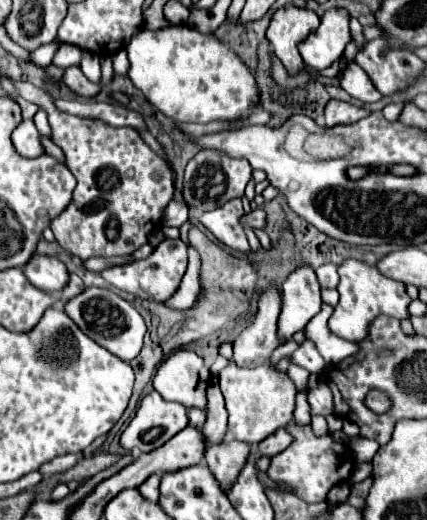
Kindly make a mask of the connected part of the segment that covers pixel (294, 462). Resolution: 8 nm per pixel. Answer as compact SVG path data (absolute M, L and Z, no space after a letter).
M292 422L292 424L288 424L286 430L292 434L294 442L290 448L282 450L282 454L272 456L270 468L268 468L270 480L278 482L278 486L282 490L292 492L296 498L300 498L308 504L326 500L330 488L346 482L354 470L354 456L350 454L350 446L332 440L330 434L316 436L312 432L310 424L300 426L296 422Z

